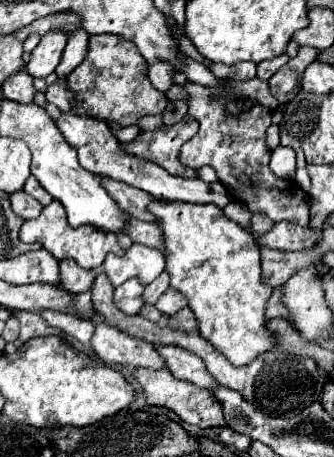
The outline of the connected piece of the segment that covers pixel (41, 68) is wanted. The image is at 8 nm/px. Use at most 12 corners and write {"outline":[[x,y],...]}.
{"outline":[[67,32],[41,36],[27,72],[45,78],[61,62]]}

